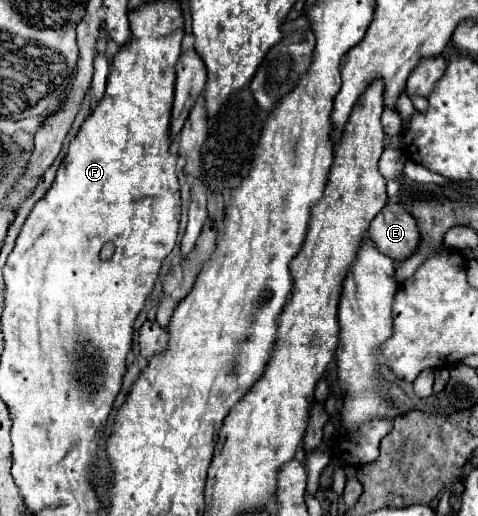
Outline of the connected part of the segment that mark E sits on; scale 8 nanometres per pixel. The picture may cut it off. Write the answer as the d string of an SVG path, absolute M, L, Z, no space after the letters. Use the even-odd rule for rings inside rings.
M387 203L371 221L369 239L393 261L403 261L413 255L419 241L419 229L401 203Z

